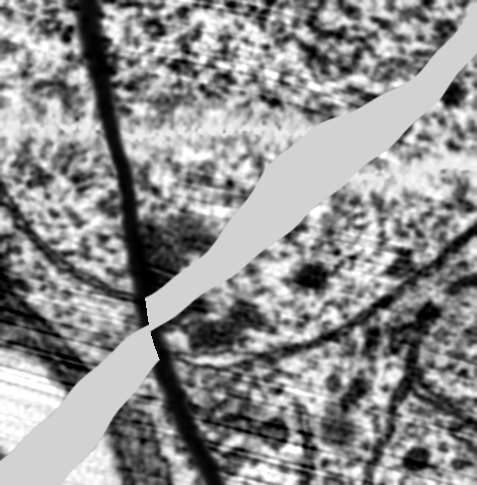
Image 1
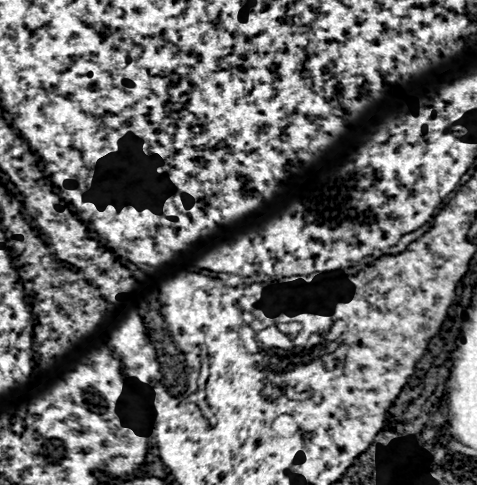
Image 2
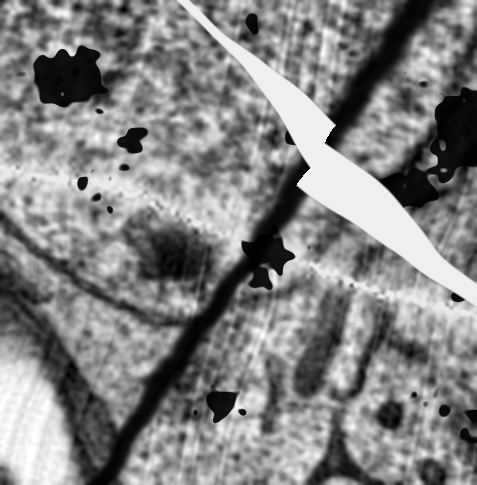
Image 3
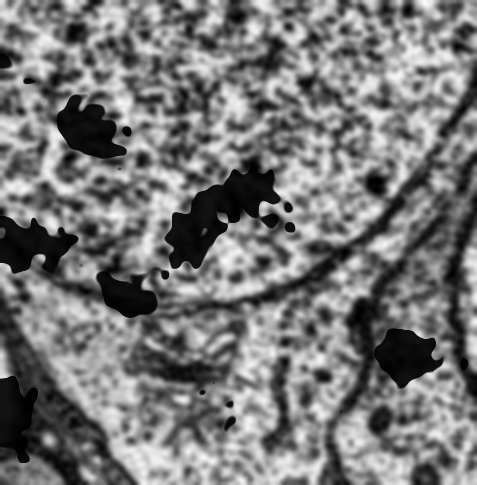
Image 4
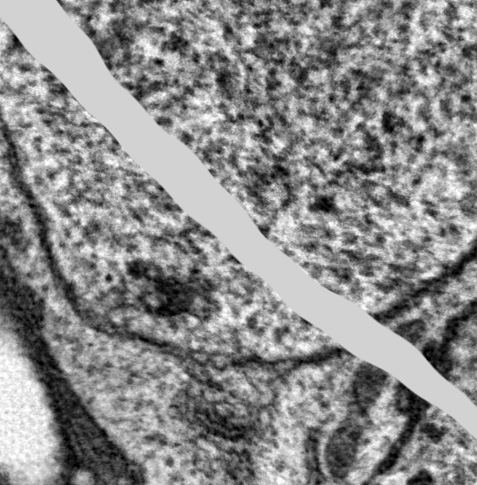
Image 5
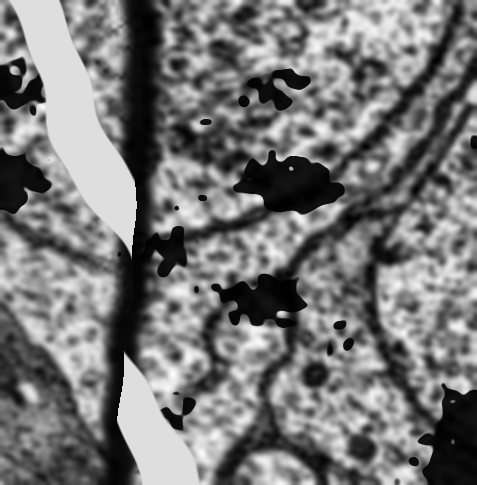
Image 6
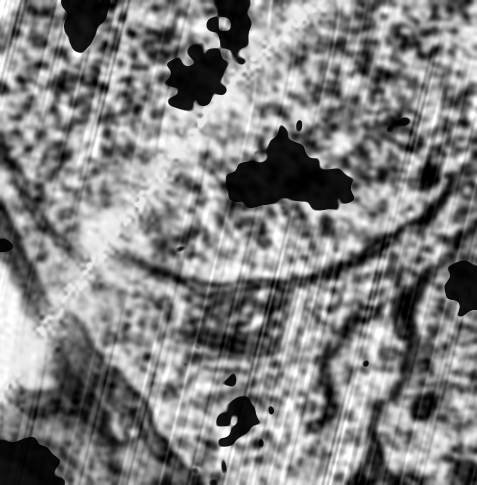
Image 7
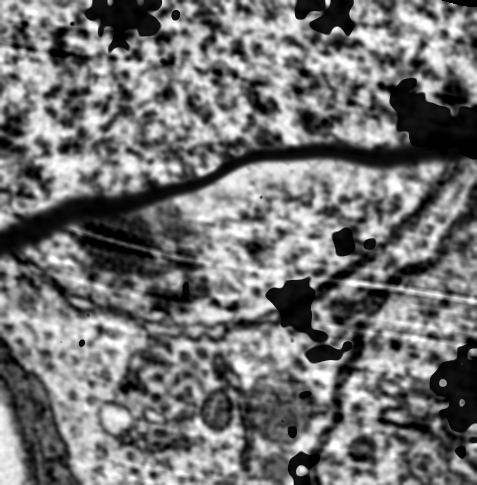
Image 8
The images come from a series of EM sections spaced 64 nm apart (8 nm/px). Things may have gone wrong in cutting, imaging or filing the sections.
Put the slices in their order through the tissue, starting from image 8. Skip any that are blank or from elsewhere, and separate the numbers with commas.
8, 1, 3, 2, 5, 4, 7, 6

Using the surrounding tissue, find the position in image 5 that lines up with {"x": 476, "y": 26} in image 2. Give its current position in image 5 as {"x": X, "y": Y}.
{"x": 116, "y": 16}

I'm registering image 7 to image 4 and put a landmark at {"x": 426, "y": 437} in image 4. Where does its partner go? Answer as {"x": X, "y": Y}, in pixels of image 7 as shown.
{"x": 468, "y": 430}

